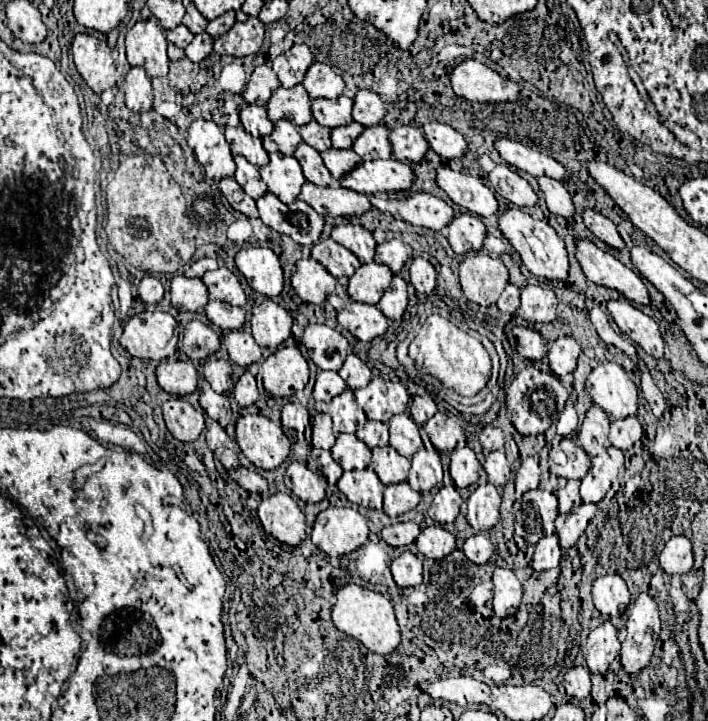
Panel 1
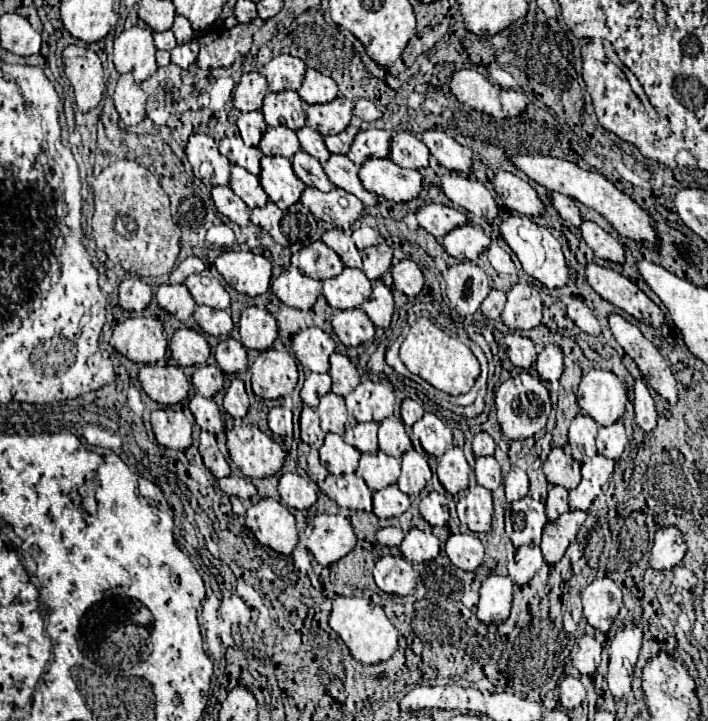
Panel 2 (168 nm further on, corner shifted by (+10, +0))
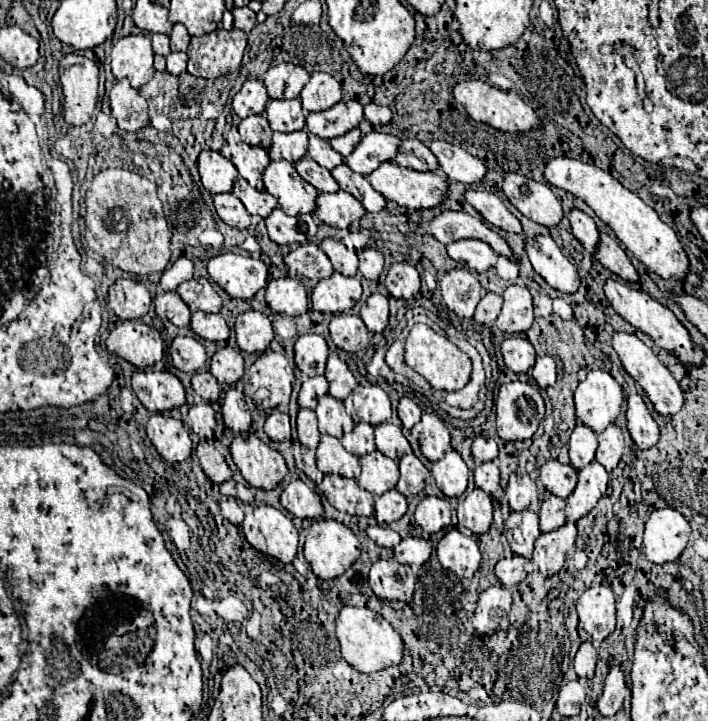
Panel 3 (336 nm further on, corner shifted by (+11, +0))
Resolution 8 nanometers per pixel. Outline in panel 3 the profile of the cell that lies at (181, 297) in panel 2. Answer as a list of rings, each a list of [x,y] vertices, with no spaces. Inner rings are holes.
[[[162,292],[154,298],[156,314],[162,320],[170,320],[178,328],[186,328],[190,324],[190,308],[182,302],[176,292]]]

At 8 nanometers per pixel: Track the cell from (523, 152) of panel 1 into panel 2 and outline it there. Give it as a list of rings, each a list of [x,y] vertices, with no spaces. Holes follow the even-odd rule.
[[[515,154],[515,156],[511,156],[511,162],[521,172],[525,172],[531,180],[535,180],[541,186],[545,186],[547,190],[555,190],[555,192],[561,192],[565,196],[571,196],[571,198],[583,202],[585,206],[597,210],[599,214],[603,214],[607,218],[607,222],[621,236],[633,238],[637,242],[643,242],[647,248],[655,248],[657,246],[655,232],[651,228],[651,216],[639,204],[635,204],[629,196],[625,196],[621,190],[617,190],[601,174],[589,172],[589,170],[581,170],[573,162],[567,162],[567,160],[561,160],[561,158],[551,158],[551,156],[525,156],[525,154]]]

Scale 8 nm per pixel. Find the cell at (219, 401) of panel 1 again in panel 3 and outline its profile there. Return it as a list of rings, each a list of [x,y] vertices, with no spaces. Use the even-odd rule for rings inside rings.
[[[208,402],[190,406],[188,410],[188,426],[194,434],[198,434],[200,438],[208,438],[212,440],[214,436],[214,428],[216,428],[216,418],[214,418],[214,408]]]

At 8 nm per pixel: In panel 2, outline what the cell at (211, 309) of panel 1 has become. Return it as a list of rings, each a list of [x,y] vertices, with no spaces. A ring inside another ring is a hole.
[[[197,306],[193,318],[203,328],[203,332],[213,334],[213,336],[227,336],[233,328],[231,314],[225,310],[215,310],[209,306]]]

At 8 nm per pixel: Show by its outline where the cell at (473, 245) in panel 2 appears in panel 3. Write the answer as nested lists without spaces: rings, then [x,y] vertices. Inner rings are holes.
[[[456,240],[448,244],[448,256],[472,272],[486,272],[496,264],[496,252],[480,240]]]

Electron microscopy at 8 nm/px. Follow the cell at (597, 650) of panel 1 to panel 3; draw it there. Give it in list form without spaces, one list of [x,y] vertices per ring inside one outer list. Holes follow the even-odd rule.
[[[584,642],[574,658],[574,670],[580,678],[592,678],[594,676],[594,668],[596,668],[596,650],[592,646],[592,642]]]

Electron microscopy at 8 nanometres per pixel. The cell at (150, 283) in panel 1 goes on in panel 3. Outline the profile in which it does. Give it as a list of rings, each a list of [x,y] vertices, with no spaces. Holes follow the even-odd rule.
[[[118,278],[108,290],[108,306],[122,320],[142,318],[148,312],[150,302],[148,288],[130,278]]]

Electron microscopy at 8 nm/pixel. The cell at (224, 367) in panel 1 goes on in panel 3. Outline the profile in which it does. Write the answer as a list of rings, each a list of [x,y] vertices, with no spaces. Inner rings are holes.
[[[196,372],[192,376],[192,388],[206,402],[218,402],[220,390],[222,390],[220,384],[218,384],[218,380],[210,372]]]

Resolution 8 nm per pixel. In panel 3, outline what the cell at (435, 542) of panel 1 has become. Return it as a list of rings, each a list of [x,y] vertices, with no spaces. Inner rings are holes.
[[[404,538],[396,548],[394,548],[394,558],[400,564],[406,566],[422,566],[430,558],[432,546],[424,538]]]

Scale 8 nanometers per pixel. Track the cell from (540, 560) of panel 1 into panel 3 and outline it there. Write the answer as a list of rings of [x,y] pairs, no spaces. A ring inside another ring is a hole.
[[[512,556],[512,558],[502,558],[498,560],[498,564],[494,566],[494,574],[500,580],[500,584],[504,588],[512,588],[514,584],[518,584],[520,580],[524,580],[526,572],[524,572],[524,556]]]

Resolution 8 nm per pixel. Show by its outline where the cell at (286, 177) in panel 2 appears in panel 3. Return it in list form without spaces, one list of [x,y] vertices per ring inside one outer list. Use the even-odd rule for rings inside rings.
[[[286,160],[268,164],[264,172],[264,186],[288,216],[310,214],[316,210],[316,198],[320,192],[302,180]]]

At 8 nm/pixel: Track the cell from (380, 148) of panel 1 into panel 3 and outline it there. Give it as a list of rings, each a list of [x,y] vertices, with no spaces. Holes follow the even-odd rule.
[[[382,132],[364,134],[360,144],[346,158],[346,166],[362,176],[368,176],[382,162],[394,160],[398,148],[400,148],[400,140],[392,134],[382,134]]]

